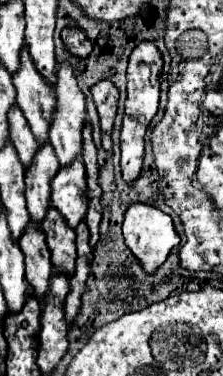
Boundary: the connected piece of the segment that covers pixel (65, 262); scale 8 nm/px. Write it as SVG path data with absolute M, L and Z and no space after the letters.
M51 207L47 211L47 217L43 221L43 231L47 235L47 247L51 251L53 271L67 271L69 273L67 277L71 277L71 271L75 269L75 231L71 227L67 227L67 223L63 221L61 213L55 207Z

